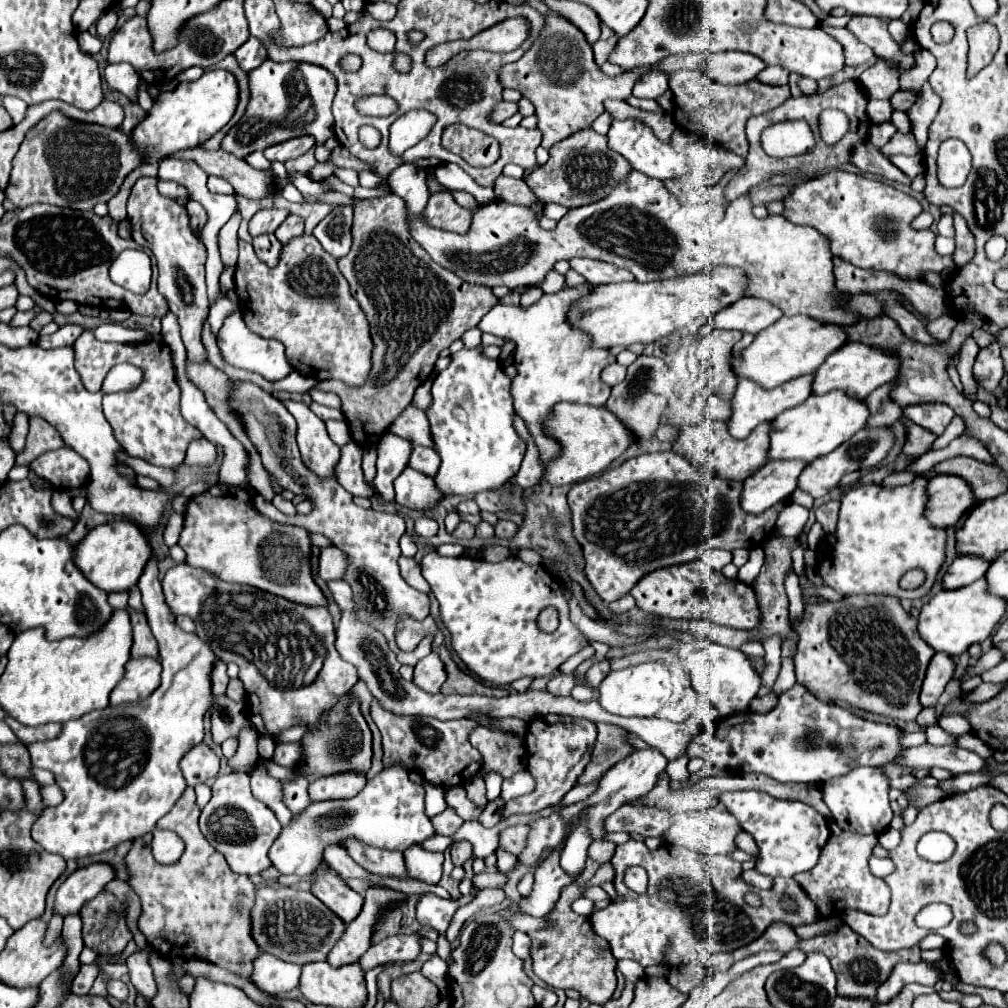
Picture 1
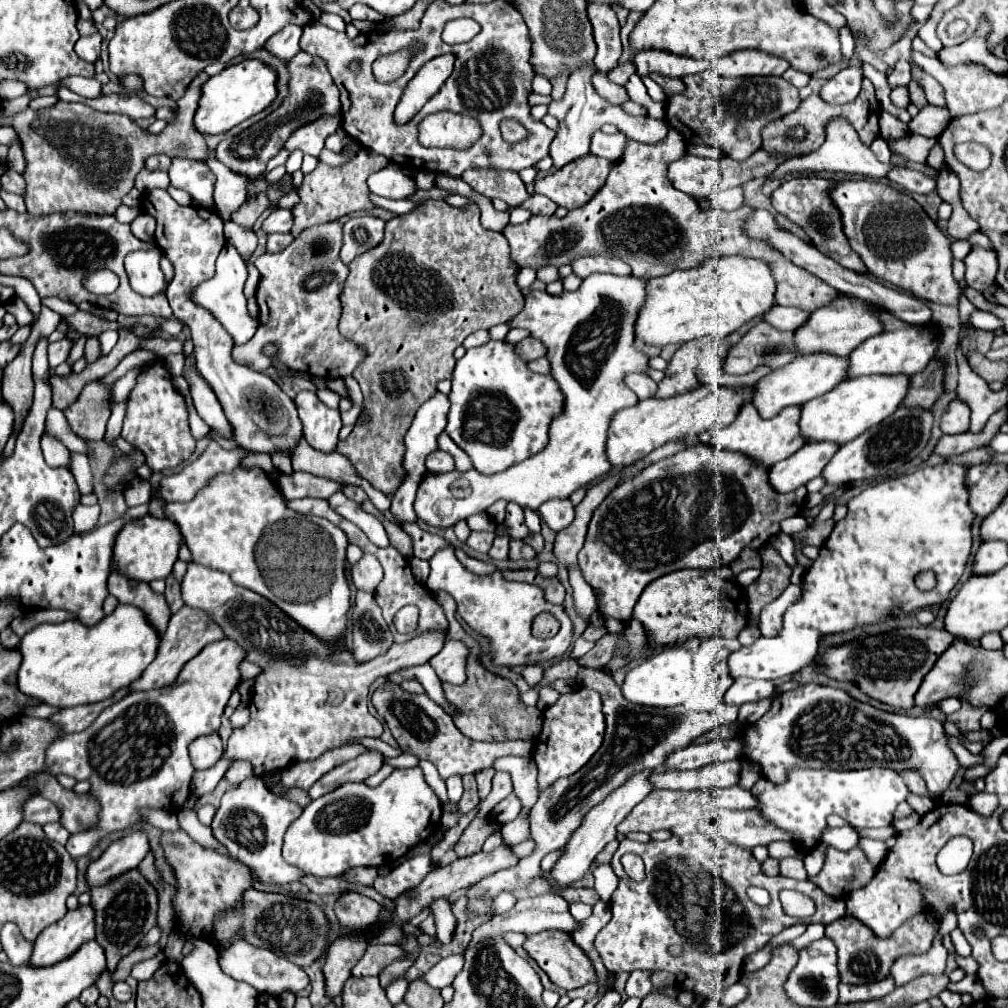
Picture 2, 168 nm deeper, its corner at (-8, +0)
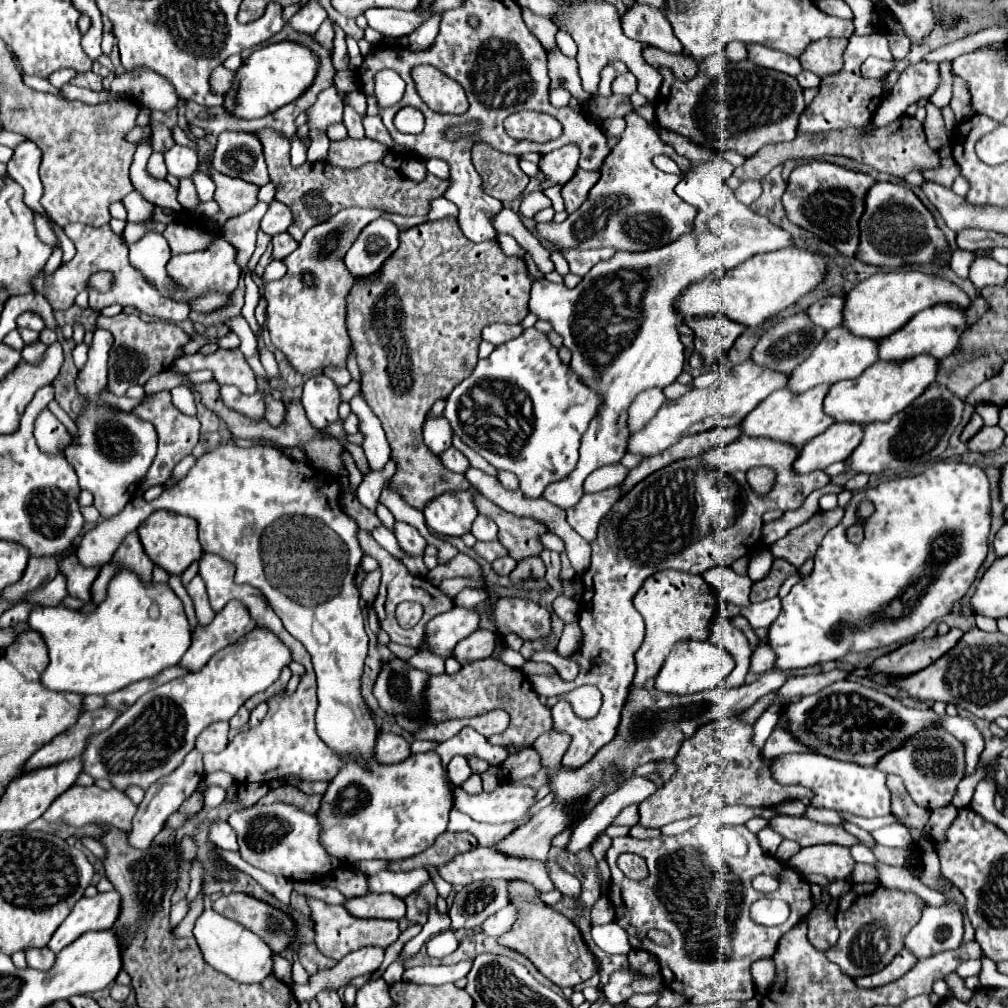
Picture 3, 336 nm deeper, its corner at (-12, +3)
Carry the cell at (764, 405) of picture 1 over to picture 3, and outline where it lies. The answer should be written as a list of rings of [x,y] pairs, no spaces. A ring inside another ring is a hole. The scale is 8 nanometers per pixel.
[[[844,327],[830,329],[826,331],[824,339],[816,345],[812,355],[804,359],[796,369],[792,369],[792,373],[788,375],[788,389],[792,391],[792,395],[800,395],[816,385],[832,385],[842,379],[856,379],[868,365],[878,361],[876,345],[878,341],[852,337]]]

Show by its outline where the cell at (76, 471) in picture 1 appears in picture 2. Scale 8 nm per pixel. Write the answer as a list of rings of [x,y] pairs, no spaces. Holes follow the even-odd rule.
[[[44,434],[42,436],[42,452],[44,452],[44,460],[52,468],[60,468],[60,466],[70,468],[70,450],[58,438]]]

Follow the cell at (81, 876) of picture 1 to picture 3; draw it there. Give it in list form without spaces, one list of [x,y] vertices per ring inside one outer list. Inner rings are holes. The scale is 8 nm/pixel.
[[[194,749],[194,751],[190,751],[190,753],[186,755],[184,763],[182,763],[174,773],[170,773],[168,777],[162,777],[160,781],[156,781],[156,785],[152,785],[152,787],[146,791],[146,797],[144,797],[144,801],[138,805],[138,811],[136,811],[134,819],[132,819],[132,831],[130,831],[130,835],[128,835],[128,843],[130,843],[134,849],[148,849],[150,843],[152,843],[152,839],[154,839],[154,837],[160,833],[160,829],[164,827],[166,819],[182,805],[184,799],[188,799],[188,797],[196,791],[196,787],[198,787],[202,775],[204,775],[202,755]]]

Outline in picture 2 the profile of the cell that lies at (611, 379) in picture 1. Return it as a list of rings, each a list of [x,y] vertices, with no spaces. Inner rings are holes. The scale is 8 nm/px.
[[[636,374],[636,376],[628,376],[628,386],[636,392],[636,396],[638,396],[640,400],[654,398],[656,388],[658,388],[658,384],[656,384],[652,378],[648,378],[648,376],[640,376],[640,374]]]

